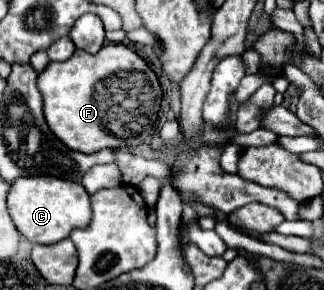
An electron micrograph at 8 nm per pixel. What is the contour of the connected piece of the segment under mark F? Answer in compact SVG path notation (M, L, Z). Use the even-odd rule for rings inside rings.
M105 44L97 54L77 50L65 62L49 62L37 78L39 92L43 94L43 114L51 132L69 148L83 154L93 154L103 148L135 148L153 130L161 106L161 86L153 70L135 50L123 44Z

